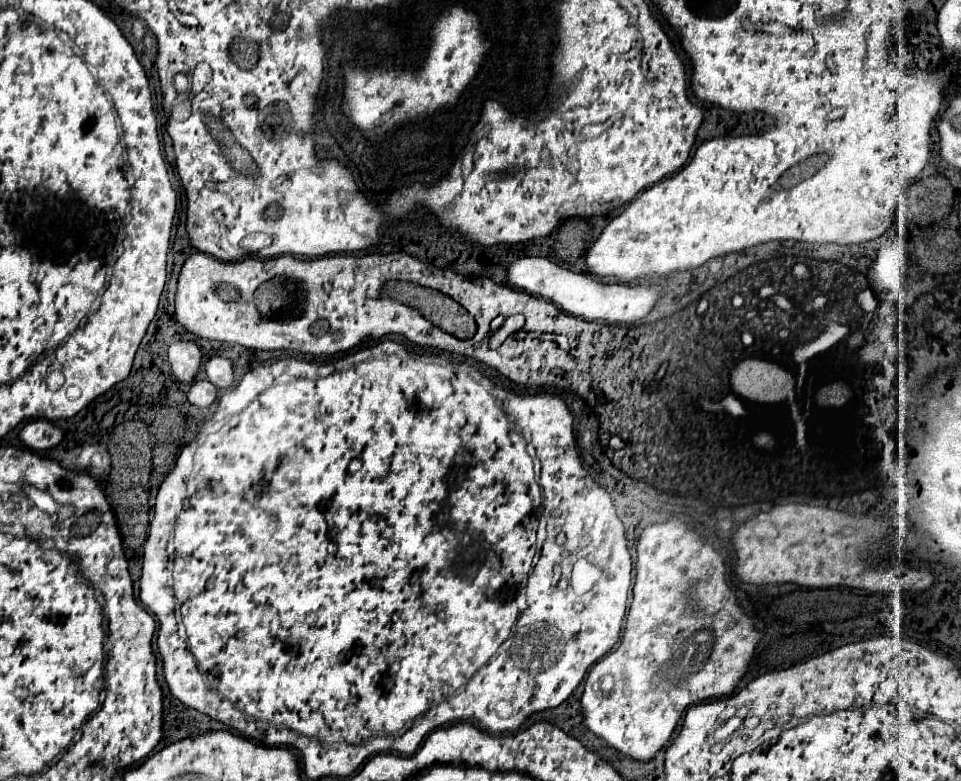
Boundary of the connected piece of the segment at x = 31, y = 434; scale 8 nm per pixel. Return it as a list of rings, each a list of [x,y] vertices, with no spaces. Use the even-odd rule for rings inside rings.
[[[32,421],[24,425],[24,429],[20,431],[22,443],[34,451],[56,447],[62,441],[62,437],[64,437],[64,431],[50,421]]]

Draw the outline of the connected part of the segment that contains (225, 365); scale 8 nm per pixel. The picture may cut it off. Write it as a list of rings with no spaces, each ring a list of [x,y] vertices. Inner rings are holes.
[[[224,357],[208,359],[204,365],[204,373],[206,373],[208,381],[214,383],[218,389],[232,387],[234,373],[232,373],[232,363],[228,359],[224,359]]]

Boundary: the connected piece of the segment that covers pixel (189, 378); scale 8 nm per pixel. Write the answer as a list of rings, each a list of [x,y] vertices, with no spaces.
[[[174,341],[168,347],[168,361],[176,379],[182,383],[192,383],[200,369],[202,353],[192,341]]]

